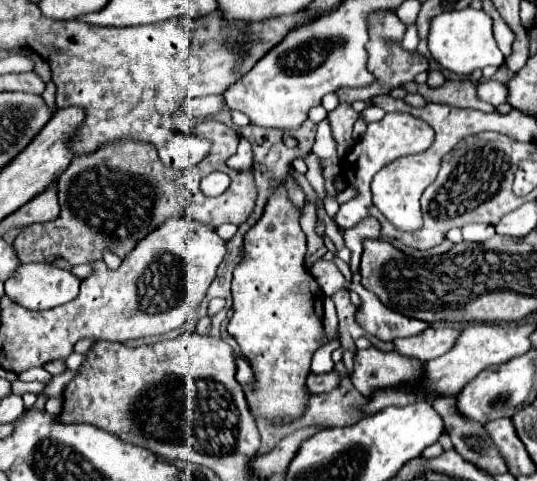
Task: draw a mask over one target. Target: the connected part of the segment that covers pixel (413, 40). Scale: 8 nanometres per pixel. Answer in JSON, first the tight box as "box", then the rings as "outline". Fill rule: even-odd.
{"box":[403,25,419,51],"outline":[[[409,25],[409,27],[407,27],[407,33],[405,33],[405,39],[403,39],[403,47],[405,47],[407,51],[415,51],[415,49],[417,49],[417,43],[419,43],[417,27],[415,27],[415,25]]]}

